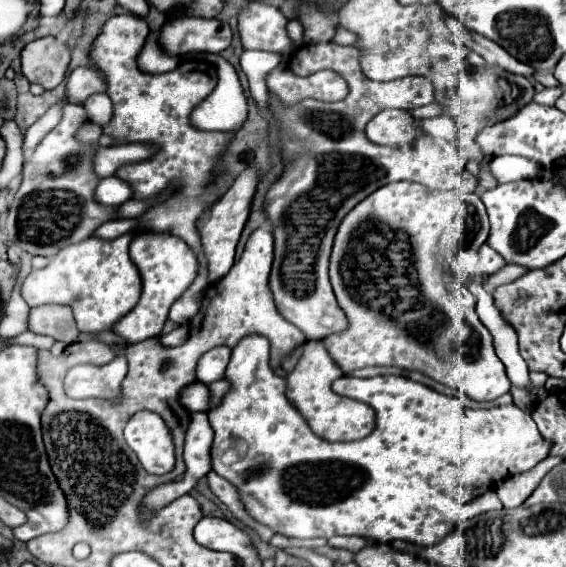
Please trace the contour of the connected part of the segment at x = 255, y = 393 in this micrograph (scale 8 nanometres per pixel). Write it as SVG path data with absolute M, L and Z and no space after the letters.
M258 334L242 338L242 342L238 342L238 346L232 350L232 358L230 364L226 368L226 380L230 382L230 390L226 392L226 396L220 400L220 404L208 412L212 430L214 430L214 442L212 442L212 470L216 474L220 474L222 478L230 480L232 486L236 486L242 502L250 508L248 514L268 526L274 534L286 536L286 538L332 538L332 536L360 536L360 538L368 538L368 530L370 530L370 540L378 542L378 544L390 544L394 540L406 540L418 546L434 546L438 542L442 542L444 536L448 536L459 520L466 506L466 502L482 496L490 486L496 490L498 484L502 484L506 478L522 474L532 470L538 462L542 462L548 454L550 454L550 444L546 442L546 438L542 438L542 434L538 434L538 428L534 426L534 420L530 416L528 410L518 408L516 404L508 404L508 406L494 406L494 408L484 408L484 410L472 410L472 408L464 408L456 402L456 398L446 396L446 394L438 394L430 388L426 388L424 384L418 384L410 378L404 376L376 376L376 378L354 378L354 376L342 376L338 380L334 380L332 390L340 396L350 396L354 400L362 400L368 406L372 406L376 410L376 428L368 438L362 438L358 442L326 442L322 438L318 438L310 426L304 422L304 418L296 412L296 408L286 400L284 390L286 390L286 380L278 374L274 374L274 370L268 364L268 356L270 356L270 342Z

